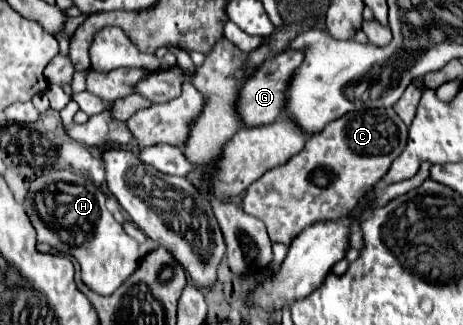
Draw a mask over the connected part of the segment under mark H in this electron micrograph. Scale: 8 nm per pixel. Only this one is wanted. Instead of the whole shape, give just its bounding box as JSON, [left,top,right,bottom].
[23,170,139,296]

